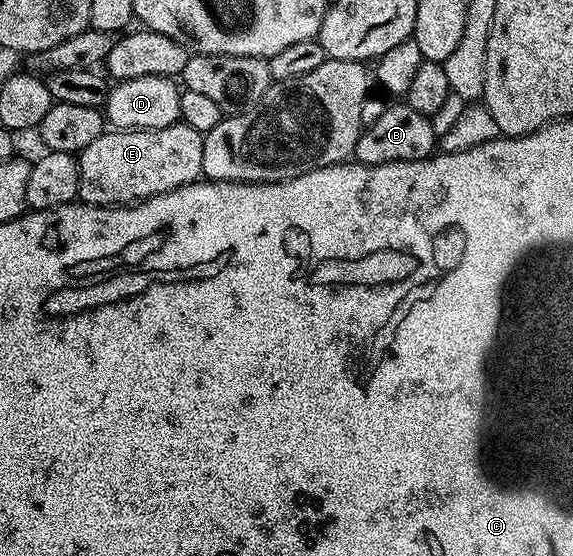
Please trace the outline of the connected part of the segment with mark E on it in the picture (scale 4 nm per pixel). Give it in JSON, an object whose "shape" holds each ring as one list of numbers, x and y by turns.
{"shape":[[175,122,157,130,117,130,109,129,78,154,80,164,79,201,85,206,107,206,124,208,129,204,143,202,145,198,159,198,166,192,188,186,203,175,202,148,204,135,199,134,190,124]]}

